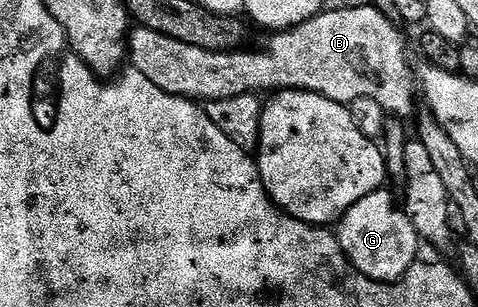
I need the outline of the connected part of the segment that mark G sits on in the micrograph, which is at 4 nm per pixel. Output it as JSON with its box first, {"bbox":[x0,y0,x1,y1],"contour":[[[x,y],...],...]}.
{"bbox":[335,189,418,283],"contour":[[[389,189],[363,197],[336,224],[335,234],[349,263],[359,273],[380,283],[396,283],[418,262],[418,233],[404,206]]]}

